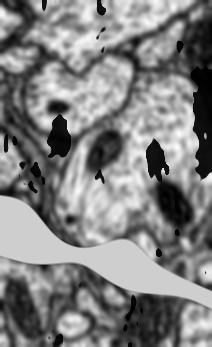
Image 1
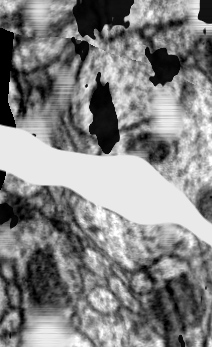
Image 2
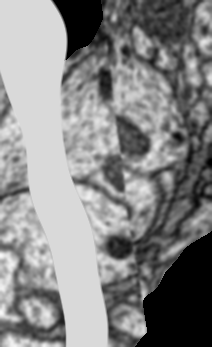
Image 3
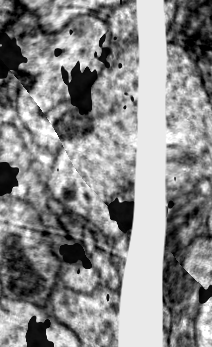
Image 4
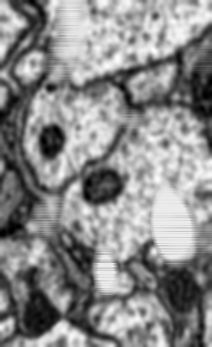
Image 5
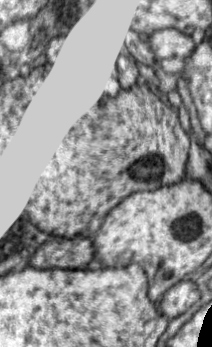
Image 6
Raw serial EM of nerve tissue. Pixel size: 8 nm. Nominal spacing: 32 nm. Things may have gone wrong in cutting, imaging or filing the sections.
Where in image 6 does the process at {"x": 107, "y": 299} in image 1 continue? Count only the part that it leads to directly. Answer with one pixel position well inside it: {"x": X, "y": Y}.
{"x": 126, "y": 70}

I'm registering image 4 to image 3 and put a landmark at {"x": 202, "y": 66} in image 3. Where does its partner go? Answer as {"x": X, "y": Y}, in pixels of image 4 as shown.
{"x": 97, "y": 276}

